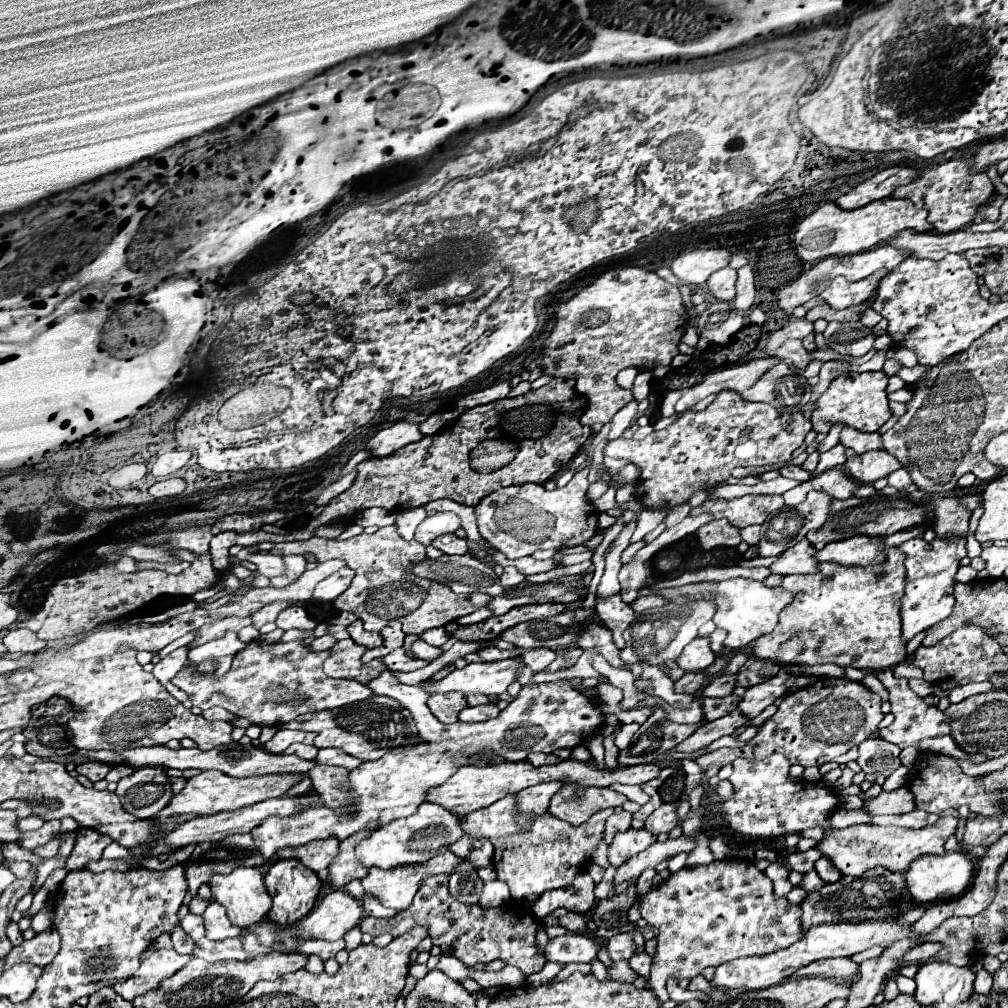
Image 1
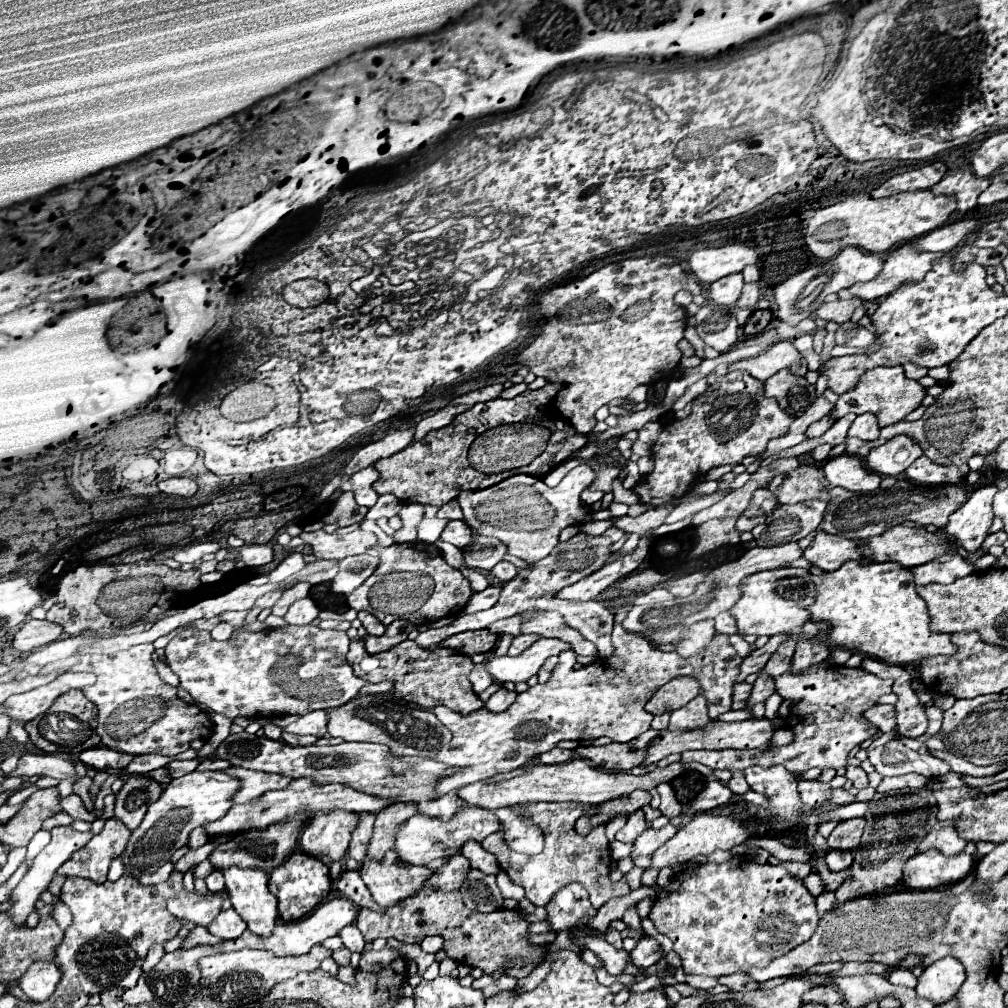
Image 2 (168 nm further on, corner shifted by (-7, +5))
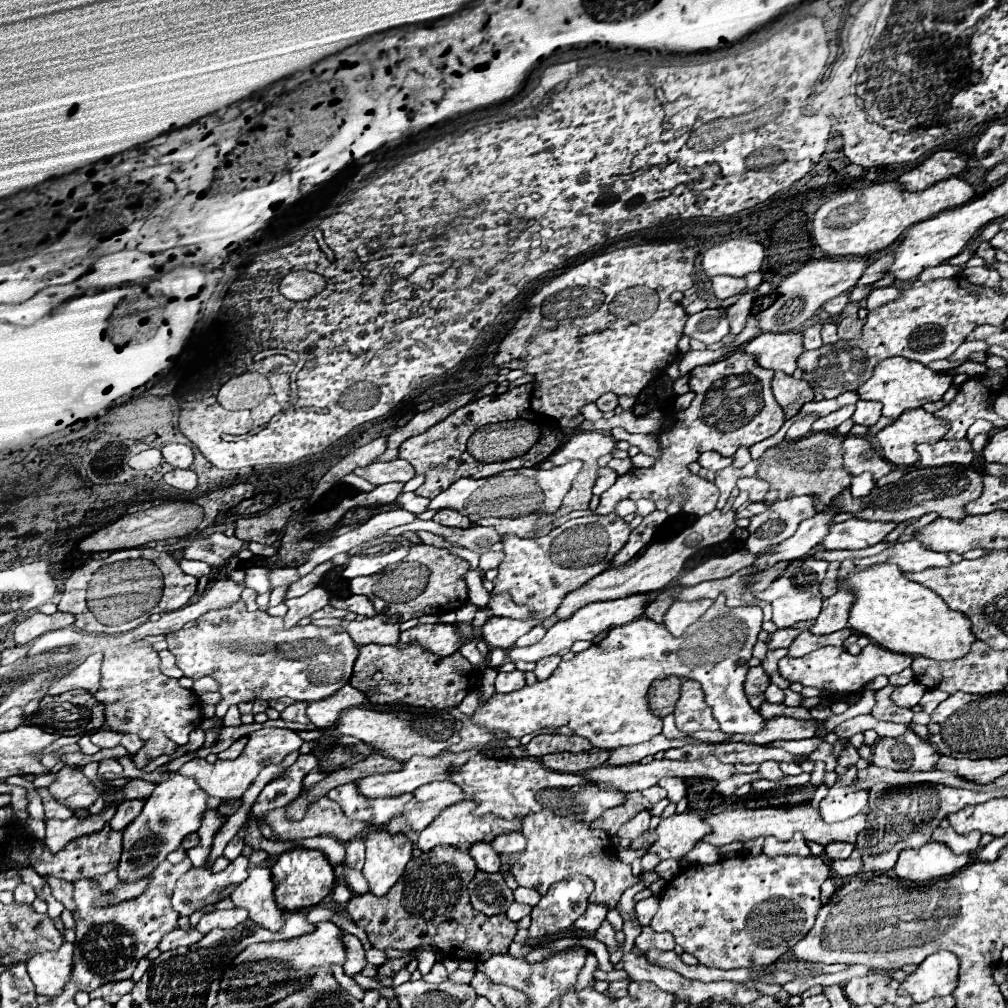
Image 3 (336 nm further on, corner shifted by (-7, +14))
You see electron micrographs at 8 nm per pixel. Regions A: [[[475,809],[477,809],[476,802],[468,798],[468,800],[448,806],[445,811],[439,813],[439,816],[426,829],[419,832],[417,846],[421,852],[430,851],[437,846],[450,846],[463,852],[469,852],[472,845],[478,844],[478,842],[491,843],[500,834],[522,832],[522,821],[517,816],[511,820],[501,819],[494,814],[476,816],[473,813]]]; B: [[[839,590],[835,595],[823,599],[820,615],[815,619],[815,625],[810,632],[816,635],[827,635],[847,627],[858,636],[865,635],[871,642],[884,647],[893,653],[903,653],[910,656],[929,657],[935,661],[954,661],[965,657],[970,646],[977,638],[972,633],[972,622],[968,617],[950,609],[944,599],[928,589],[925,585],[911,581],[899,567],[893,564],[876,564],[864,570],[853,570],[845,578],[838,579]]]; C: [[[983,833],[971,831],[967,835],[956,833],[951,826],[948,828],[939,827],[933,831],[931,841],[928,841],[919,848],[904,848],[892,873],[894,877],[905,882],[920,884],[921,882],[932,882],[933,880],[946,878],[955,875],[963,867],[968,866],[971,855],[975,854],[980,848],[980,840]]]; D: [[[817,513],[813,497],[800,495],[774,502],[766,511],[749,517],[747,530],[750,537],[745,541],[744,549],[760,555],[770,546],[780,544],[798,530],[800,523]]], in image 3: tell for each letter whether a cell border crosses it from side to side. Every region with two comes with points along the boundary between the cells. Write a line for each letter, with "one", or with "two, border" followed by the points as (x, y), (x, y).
A: one
B: two, border (839, 587), (848, 589), (853, 596), (851, 607), (848, 610), (847, 626)
C: two, border (931, 840), (943, 842), (958, 854), (971, 854)
D: one

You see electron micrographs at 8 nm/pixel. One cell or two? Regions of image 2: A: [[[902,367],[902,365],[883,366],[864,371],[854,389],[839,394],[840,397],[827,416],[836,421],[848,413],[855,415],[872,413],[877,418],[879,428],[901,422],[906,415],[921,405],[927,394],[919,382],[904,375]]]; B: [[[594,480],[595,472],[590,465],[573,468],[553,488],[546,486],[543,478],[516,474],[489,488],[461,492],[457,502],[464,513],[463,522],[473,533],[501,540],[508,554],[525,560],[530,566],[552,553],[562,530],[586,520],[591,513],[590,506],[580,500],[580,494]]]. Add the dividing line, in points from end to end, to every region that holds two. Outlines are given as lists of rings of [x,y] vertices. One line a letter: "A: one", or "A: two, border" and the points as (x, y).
A: one
B: one

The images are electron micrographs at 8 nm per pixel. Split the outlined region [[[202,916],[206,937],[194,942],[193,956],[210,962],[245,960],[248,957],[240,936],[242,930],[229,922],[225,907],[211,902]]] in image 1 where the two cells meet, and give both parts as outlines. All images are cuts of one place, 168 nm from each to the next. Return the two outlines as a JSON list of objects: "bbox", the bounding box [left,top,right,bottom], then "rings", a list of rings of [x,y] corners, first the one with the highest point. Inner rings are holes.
[{"bbox":[202,902,242,941],"rings":[[[211,902],[202,914],[207,939],[212,941],[223,941],[224,939],[240,936],[242,930],[234,926],[227,918],[225,907],[219,903]]]},{"bbox":[192,936,248,961],"rings":[[[206,936],[194,943],[192,955],[205,961],[245,960],[248,957],[242,936],[224,939],[223,941],[212,941]]]}]

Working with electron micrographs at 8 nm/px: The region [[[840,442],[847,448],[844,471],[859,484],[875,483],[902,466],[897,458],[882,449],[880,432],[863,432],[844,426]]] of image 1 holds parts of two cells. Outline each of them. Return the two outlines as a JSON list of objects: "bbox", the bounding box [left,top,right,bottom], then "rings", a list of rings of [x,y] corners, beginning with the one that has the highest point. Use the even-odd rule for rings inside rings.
[{"bbox":[840,426,882,454],"rings":[[[844,426],[840,434],[840,442],[858,454],[882,449],[882,434],[880,432],[863,432],[853,427]]]},{"bbox":[843,449,901,485],"rings":[[[847,449],[843,468],[859,484],[869,485],[875,483],[877,479],[888,477],[901,466],[897,458],[883,449],[869,451],[865,454],[858,454]]]}]

